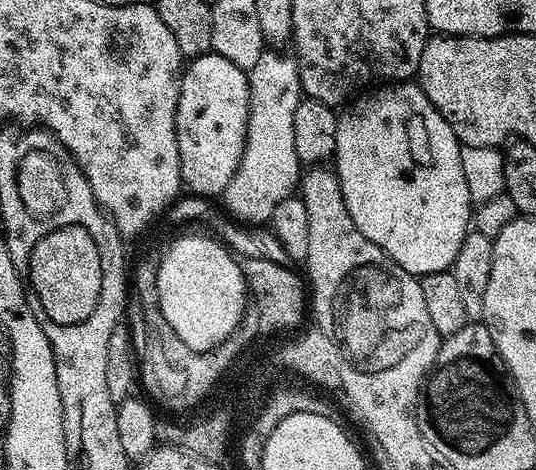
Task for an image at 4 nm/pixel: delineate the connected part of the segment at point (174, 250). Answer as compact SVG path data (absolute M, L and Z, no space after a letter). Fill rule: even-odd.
M193 235L178 238L159 260L158 299L160 300L160 310L166 322L170 323L170 327L178 333L179 339L186 343L186 347L199 353L215 349L240 326L246 302L249 300L248 287L240 270L239 260L214 238Z

